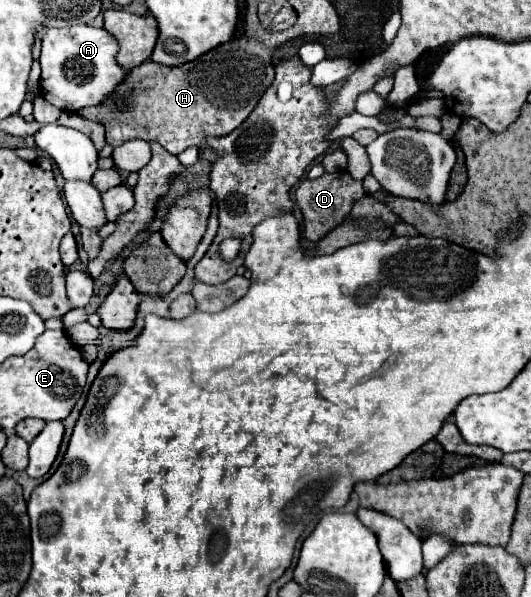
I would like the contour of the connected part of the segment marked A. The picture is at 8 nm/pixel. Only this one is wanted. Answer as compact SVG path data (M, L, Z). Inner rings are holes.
M72 25L64 29L48 29L42 39L42 77L40 91L42 97L62 111L76 113L84 107L100 105L116 87L128 77L128 71L118 65L118 41L106 29L90 25Z

